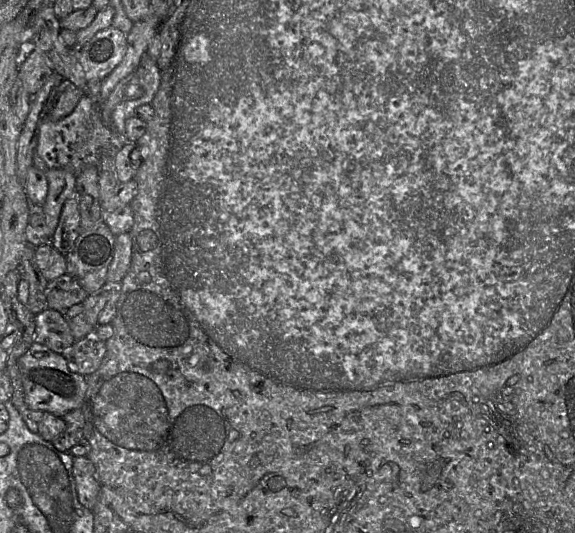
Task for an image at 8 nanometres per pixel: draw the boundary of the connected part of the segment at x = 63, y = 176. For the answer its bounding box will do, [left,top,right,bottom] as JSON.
[43,168,77,233]

